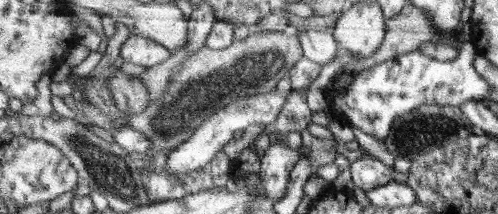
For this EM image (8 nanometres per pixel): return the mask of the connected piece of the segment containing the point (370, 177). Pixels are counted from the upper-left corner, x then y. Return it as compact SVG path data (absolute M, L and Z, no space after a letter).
M375 158L356 160L350 166L350 172L356 191L372 190L394 182L394 169Z

